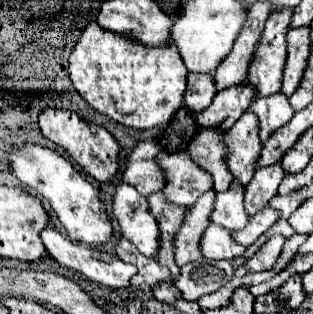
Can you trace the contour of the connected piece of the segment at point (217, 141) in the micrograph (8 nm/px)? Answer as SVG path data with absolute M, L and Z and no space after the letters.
M201 129L195 137L193 143L187 147L189 157L201 165L209 175L213 177L213 189L215 191L225 191L229 189L233 175L229 173L225 165L225 149L223 149L223 133L217 133L215 129Z

